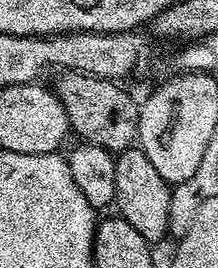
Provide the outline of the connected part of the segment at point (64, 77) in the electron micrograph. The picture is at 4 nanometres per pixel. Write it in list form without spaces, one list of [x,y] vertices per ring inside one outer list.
[[[64,71],[54,84],[54,92],[57,99],[66,107],[68,123],[73,134],[76,133],[81,142],[89,145],[97,145],[103,149],[109,149],[113,155],[121,153],[123,149],[133,148],[140,132],[140,105],[123,88],[123,84],[115,81],[107,81],[101,77],[92,77],[89,73],[78,73],[75,71]]]

